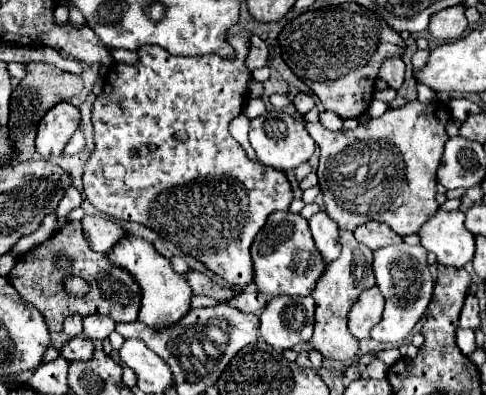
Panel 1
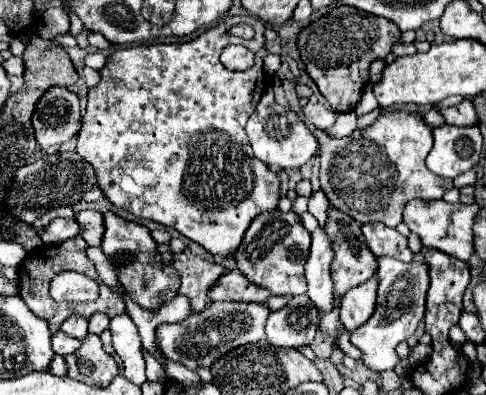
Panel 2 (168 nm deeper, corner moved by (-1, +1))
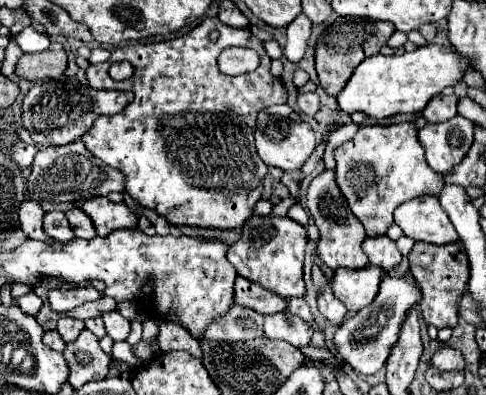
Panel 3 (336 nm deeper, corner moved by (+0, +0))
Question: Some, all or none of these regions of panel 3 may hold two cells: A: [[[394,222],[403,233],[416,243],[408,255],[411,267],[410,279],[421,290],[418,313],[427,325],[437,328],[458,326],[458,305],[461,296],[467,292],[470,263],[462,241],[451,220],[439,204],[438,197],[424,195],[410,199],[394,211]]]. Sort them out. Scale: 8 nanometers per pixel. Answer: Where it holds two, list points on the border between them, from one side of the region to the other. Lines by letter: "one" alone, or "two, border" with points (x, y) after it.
A: two, border (458, 240), (444, 244), (426, 243), (421, 240), (416, 242)

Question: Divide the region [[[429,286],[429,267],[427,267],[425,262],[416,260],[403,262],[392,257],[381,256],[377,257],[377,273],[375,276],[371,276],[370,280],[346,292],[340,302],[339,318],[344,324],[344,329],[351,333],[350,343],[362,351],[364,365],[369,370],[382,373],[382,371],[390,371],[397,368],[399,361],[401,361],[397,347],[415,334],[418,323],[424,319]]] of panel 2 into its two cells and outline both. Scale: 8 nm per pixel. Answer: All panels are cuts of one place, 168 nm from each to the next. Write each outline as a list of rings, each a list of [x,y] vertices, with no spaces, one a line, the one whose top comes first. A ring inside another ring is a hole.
[[[388,256],[377,257],[376,275],[379,286],[374,314],[351,333],[350,343],[362,351],[364,365],[369,370],[382,373],[397,368],[401,361],[397,347],[415,334],[418,323],[424,319],[430,275],[425,262],[403,262]]]
[[[377,275],[346,292],[340,302],[340,321],[352,333],[370,320],[377,303],[379,281]]]

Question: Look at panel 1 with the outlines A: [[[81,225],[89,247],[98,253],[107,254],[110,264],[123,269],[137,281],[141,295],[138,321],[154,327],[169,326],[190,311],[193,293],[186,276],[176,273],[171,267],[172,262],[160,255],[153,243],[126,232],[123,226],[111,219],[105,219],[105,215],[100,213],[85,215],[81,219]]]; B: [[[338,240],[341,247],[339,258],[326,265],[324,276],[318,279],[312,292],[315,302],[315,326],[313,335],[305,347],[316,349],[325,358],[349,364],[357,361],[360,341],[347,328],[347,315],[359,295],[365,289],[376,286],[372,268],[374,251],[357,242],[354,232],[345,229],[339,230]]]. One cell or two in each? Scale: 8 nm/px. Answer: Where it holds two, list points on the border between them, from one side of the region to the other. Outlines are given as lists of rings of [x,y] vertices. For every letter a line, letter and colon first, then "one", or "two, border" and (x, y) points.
A: two, border (126, 233), (115, 243), (106, 253)
B: one

